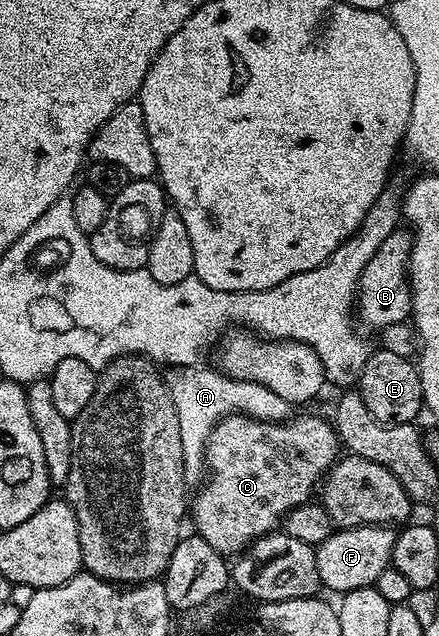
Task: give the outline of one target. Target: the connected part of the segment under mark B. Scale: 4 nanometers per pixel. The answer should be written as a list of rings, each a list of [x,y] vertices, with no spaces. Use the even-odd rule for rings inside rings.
[[[397,228],[389,232],[389,237],[381,243],[381,248],[377,248],[377,252],[373,252],[369,259],[369,264],[365,264],[365,272],[361,272],[355,296],[357,322],[364,331],[387,330],[390,326],[411,318],[411,240],[412,235],[406,229]]]

